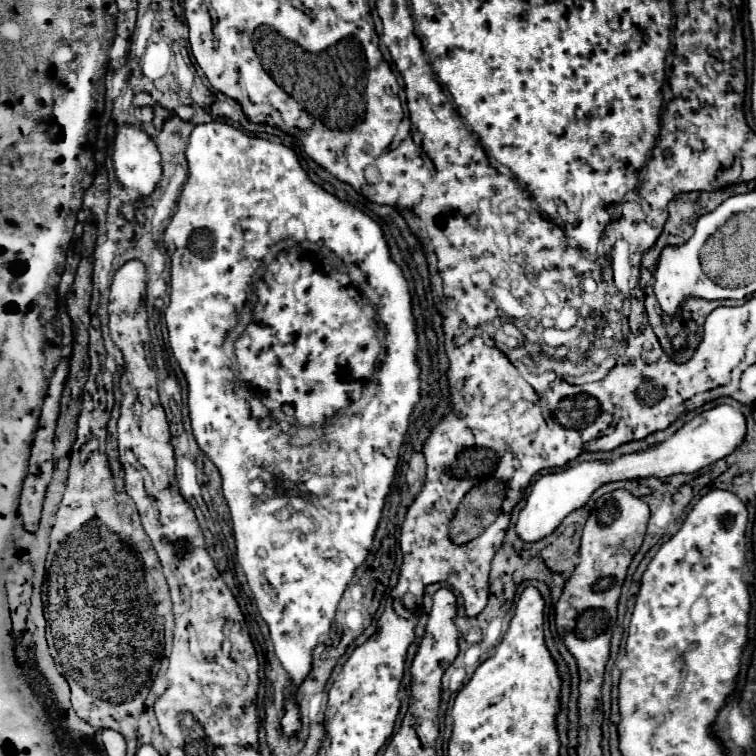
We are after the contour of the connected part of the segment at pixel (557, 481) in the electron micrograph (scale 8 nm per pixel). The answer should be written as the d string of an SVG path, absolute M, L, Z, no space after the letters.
M721 404L711 410L705 410L697 414L693 420L683 424L671 438L649 446L647 450L641 452L631 452L623 454L615 460L587 460L579 462L571 468L565 468L555 474L545 474L541 476L533 486L527 496L527 504L519 514L517 520L517 534L525 542L537 542L545 536L549 536L561 520L577 510L583 508L585 502L591 498L591 494L609 482L619 482L619 480L641 480L641 478L663 478L663 476L673 476L673 474L691 474L697 472L727 454L731 454L745 436L745 418L739 410Z

